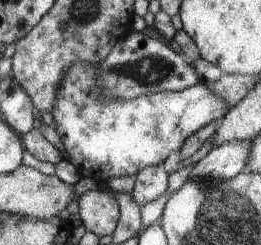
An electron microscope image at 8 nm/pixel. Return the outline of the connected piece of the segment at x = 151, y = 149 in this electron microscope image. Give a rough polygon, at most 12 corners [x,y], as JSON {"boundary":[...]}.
{"boundary":[[72,64],[51,112],[80,179],[164,162],[229,110],[204,84],[104,100]]}

